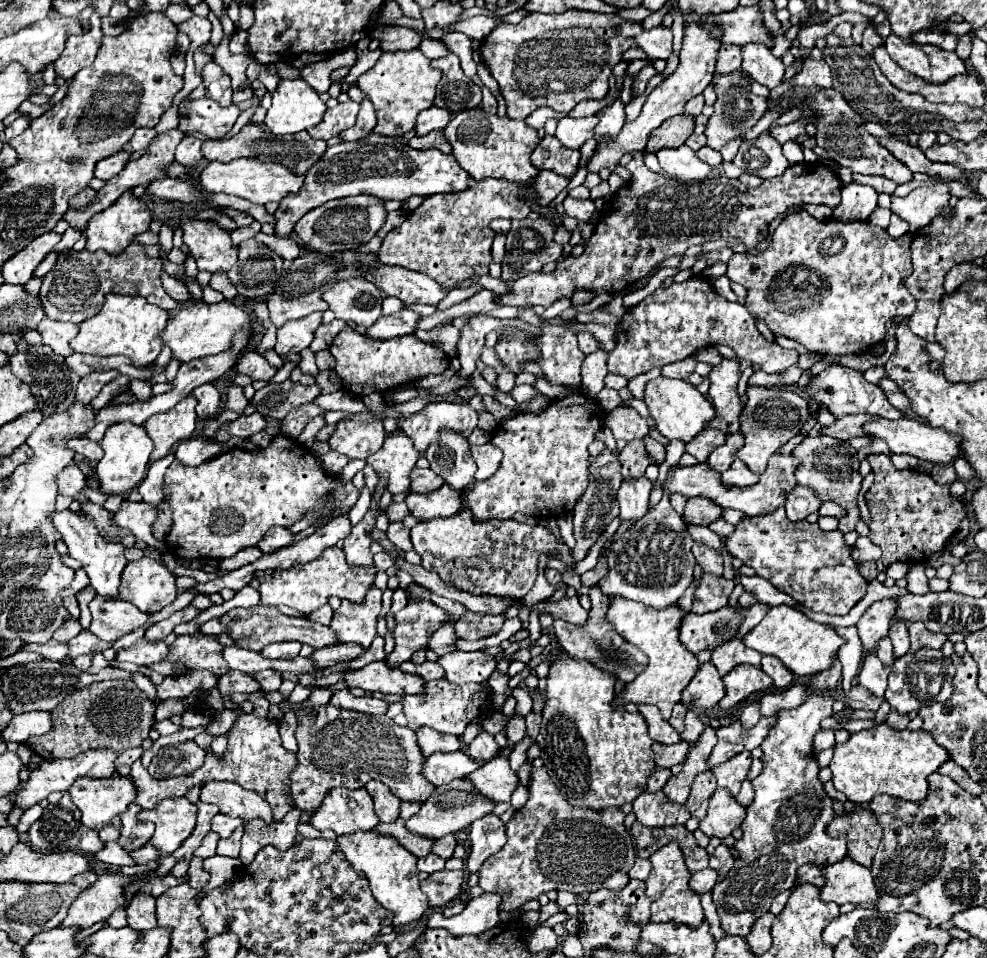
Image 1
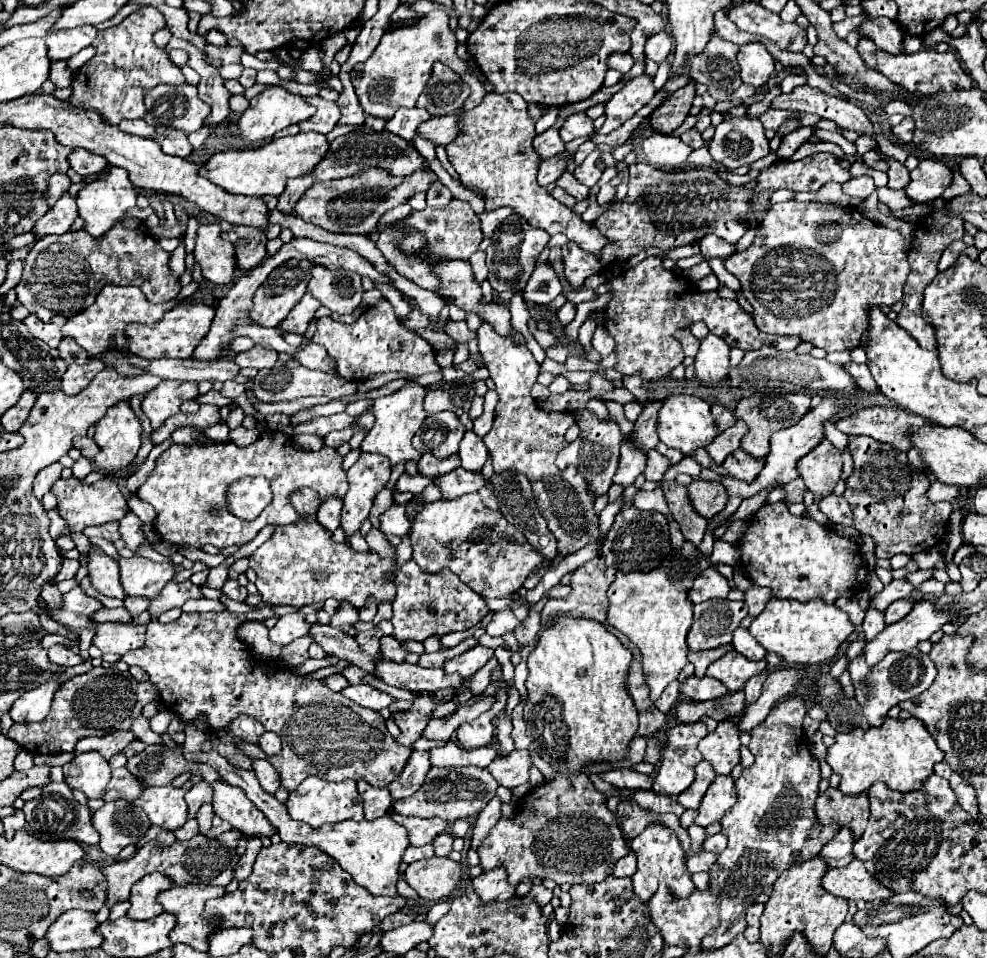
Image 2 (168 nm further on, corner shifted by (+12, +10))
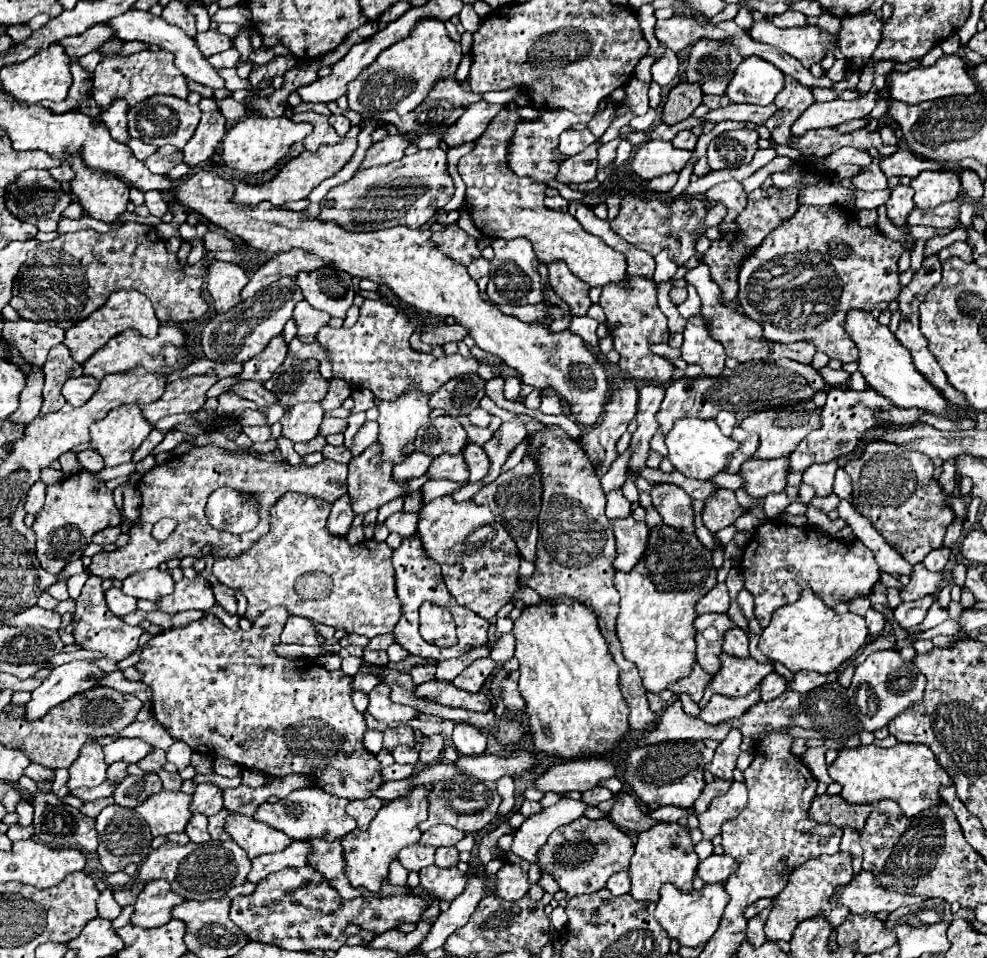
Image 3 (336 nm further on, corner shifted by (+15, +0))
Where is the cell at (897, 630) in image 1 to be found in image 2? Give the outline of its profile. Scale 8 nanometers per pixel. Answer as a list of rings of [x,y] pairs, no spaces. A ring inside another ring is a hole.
[[[908,596],[908,598],[902,598],[902,600],[896,600],[894,604],[890,604],[884,612],[884,622],[886,624],[892,624],[892,622],[898,622],[900,618],[904,618],[914,606],[914,596]]]

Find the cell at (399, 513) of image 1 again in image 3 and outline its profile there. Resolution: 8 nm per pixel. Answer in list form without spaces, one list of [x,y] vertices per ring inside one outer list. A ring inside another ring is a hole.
[[[421,490],[413,492],[413,494],[407,494],[405,496],[405,506],[403,506],[404,512],[416,513],[423,508],[423,496],[421,496]]]

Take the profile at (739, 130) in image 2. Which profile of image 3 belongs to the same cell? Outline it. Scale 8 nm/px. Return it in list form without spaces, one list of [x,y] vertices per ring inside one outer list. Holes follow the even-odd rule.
[[[733,130],[723,132],[721,136],[713,138],[707,150],[707,162],[711,170],[721,168],[737,168],[749,164],[753,154],[757,152],[759,134],[755,130]]]

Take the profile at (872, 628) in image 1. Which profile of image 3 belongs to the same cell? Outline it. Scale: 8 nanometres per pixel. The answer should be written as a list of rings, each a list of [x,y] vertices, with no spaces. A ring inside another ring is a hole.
[[[915,564],[911,582],[903,588],[901,598],[903,598],[903,602],[911,602],[911,600],[923,598],[927,594],[937,594],[943,586],[943,580],[945,580],[943,572],[929,572],[929,570],[925,570],[923,564]]]

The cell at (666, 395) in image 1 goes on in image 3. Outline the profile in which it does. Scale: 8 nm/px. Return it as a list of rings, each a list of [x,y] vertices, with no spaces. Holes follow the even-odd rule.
[[[685,418],[677,422],[667,434],[665,444],[669,448],[669,460],[673,468],[683,476],[697,480],[711,480],[715,474],[725,472],[725,468],[729,466],[729,456],[735,450],[739,450],[739,444],[733,438],[723,436],[715,420],[701,420],[701,418]]]

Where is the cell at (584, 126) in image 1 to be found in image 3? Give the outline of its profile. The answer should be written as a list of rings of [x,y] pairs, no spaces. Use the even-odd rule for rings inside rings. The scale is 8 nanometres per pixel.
[[[587,128],[585,130],[565,130],[559,140],[559,150],[565,156],[573,156],[573,154],[579,154],[585,146],[593,142],[595,142],[595,136]]]

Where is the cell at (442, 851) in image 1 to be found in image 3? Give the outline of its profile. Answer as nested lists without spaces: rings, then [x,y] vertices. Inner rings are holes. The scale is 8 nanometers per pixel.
[[[455,846],[449,848],[437,848],[435,854],[435,864],[441,868],[449,868],[449,866],[457,866],[459,862],[459,850]]]

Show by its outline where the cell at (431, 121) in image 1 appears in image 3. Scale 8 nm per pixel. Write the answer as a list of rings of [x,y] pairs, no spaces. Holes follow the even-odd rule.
[[[387,136],[383,142],[377,142],[377,144],[373,144],[367,150],[365,160],[361,162],[359,170],[371,168],[371,166],[385,166],[385,164],[391,164],[395,160],[401,160],[405,148],[407,148],[407,140],[405,138],[401,138],[401,136]]]

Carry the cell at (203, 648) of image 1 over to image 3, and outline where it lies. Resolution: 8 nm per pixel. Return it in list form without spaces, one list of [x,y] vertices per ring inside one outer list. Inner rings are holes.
[[[269,608],[267,612],[263,612],[251,626],[249,632],[243,630],[229,630],[227,626],[223,626],[223,622],[213,616],[213,614],[205,614],[201,620],[191,622],[185,628],[171,628],[165,630],[157,636],[153,636],[143,652],[141,652],[141,660],[135,666],[141,674],[143,674],[143,682],[151,688],[153,692],[153,714],[157,718],[157,722],[171,734],[173,740],[181,740],[185,742],[193,752],[201,752],[201,754],[211,754],[211,756],[221,756],[221,758],[229,758],[249,770],[259,770],[267,776],[287,776],[287,774],[303,774],[309,776],[315,786],[319,786],[321,790],[339,796],[339,798],[347,798],[347,800],[357,800],[357,798],[369,798],[373,794],[373,790],[377,790],[381,786],[381,774],[379,774],[379,762],[373,754],[363,750],[361,738],[367,730],[365,726],[365,718],[361,712],[355,710],[353,700],[351,700],[351,676],[345,676],[341,670],[325,670],[323,666],[319,666],[315,660],[287,660],[281,658],[275,652],[275,646],[281,644],[279,634],[283,632],[285,620],[287,620],[287,612],[285,608]]]

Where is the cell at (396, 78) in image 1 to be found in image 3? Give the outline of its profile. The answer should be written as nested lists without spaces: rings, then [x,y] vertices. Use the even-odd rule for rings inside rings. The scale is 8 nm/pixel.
[[[421,18],[405,40],[385,48],[365,72],[349,82],[349,110],[375,114],[393,108],[397,114],[407,114],[427,98],[437,80],[455,76],[461,58],[461,44],[449,38],[445,24],[435,18]]]

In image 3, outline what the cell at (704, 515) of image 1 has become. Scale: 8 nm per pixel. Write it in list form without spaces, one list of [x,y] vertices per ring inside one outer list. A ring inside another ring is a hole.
[[[719,490],[711,498],[707,498],[705,510],[703,510],[703,522],[715,534],[715,532],[735,524],[735,520],[739,516],[743,516],[745,512],[747,512],[747,508],[739,506],[733,490]]]

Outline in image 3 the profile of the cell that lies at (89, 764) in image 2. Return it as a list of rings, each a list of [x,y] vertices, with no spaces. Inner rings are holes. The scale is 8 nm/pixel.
[[[87,740],[79,752],[79,758],[71,764],[69,768],[69,790],[75,788],[93,788],[105,780],[107,774],[107,764],[105,764],[105,754],[103,746],[97,744],[95,740]]]

